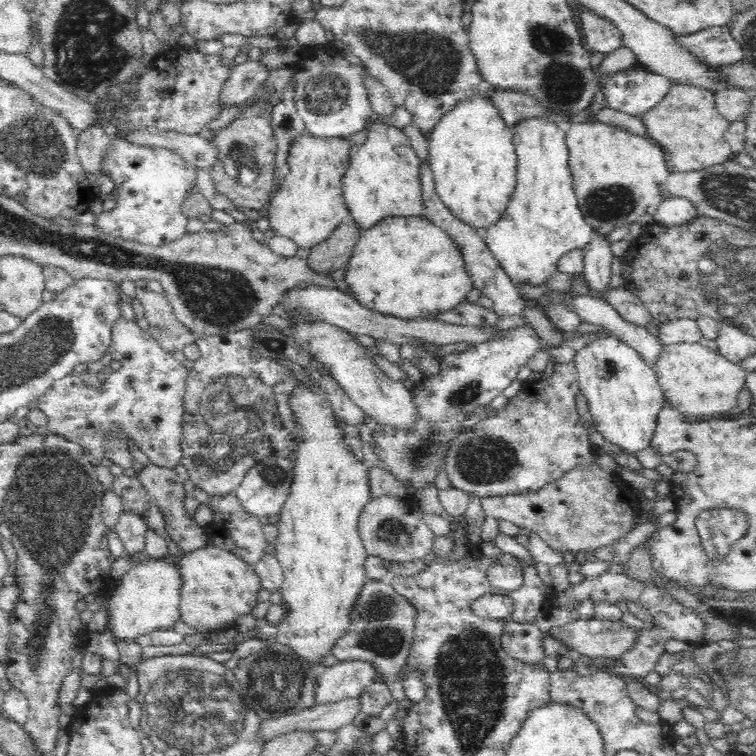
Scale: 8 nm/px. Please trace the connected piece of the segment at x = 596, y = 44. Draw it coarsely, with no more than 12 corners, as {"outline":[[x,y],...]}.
{"outline":[[583,4],[584,45],[607,55],[623,45],[614,22]]}

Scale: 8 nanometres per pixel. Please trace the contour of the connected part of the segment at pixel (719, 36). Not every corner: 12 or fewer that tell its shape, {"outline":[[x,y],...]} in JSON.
{"outline":[[730,28],[674,41],[700,63],[722,68],[744,60]]}

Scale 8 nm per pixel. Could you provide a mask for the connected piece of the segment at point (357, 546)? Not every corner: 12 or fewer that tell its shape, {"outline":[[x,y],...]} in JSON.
{"outline":[[318,387],[277,522],[277,642],[320,666],[368,581],[368,465]]}

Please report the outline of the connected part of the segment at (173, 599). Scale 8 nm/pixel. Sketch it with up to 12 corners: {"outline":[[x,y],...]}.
{"outline":[[148,559],[112,590],[107,629],[114,642],[173,629],[180,575]]}

